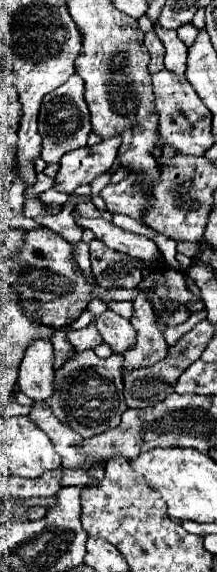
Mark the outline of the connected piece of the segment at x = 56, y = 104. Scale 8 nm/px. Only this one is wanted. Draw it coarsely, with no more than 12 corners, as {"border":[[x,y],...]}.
{"border":[[78,75],[44,97],[40,157],[84,147],[92,125]]}

